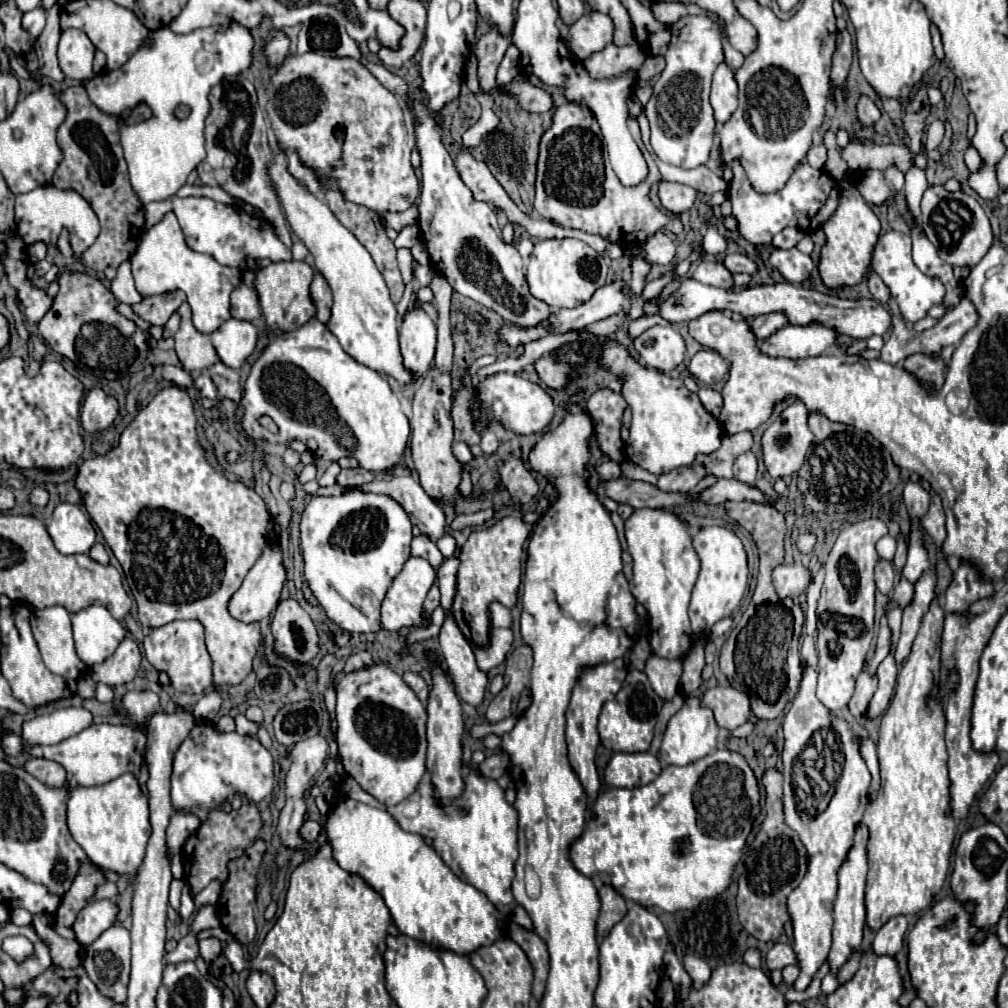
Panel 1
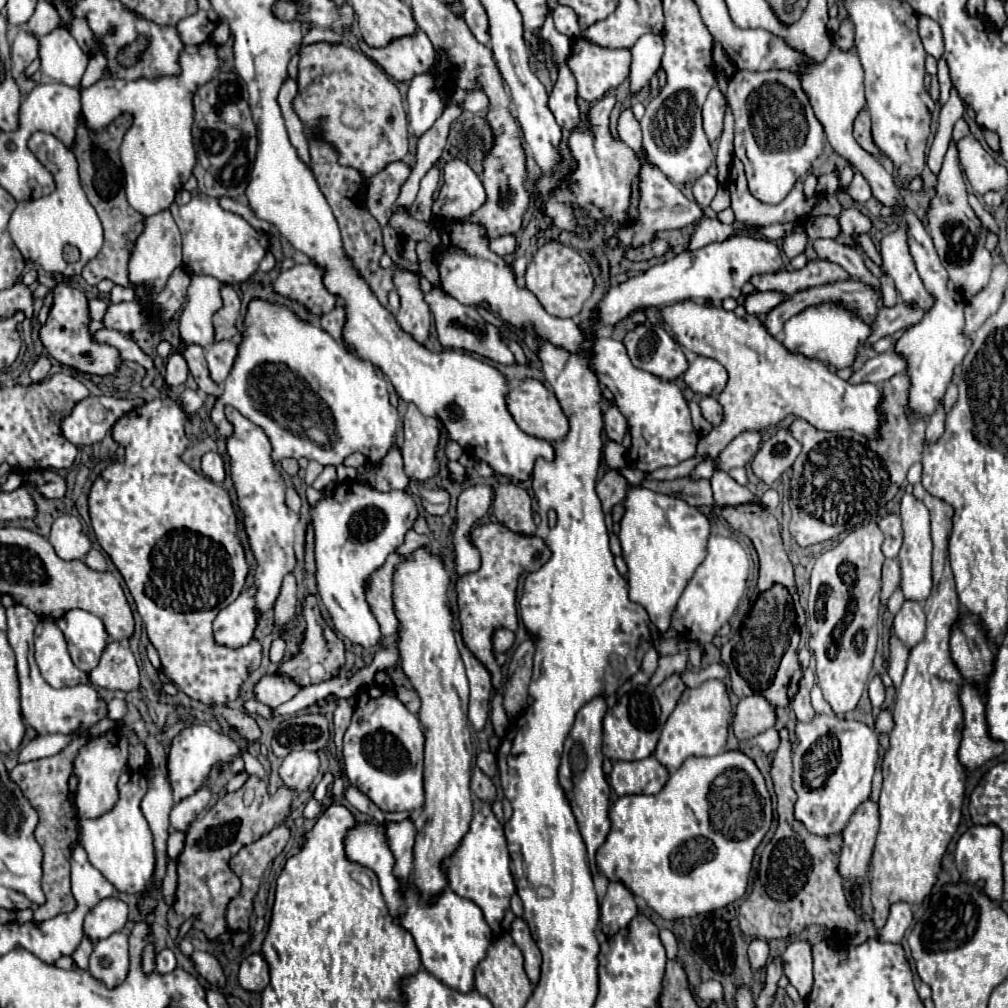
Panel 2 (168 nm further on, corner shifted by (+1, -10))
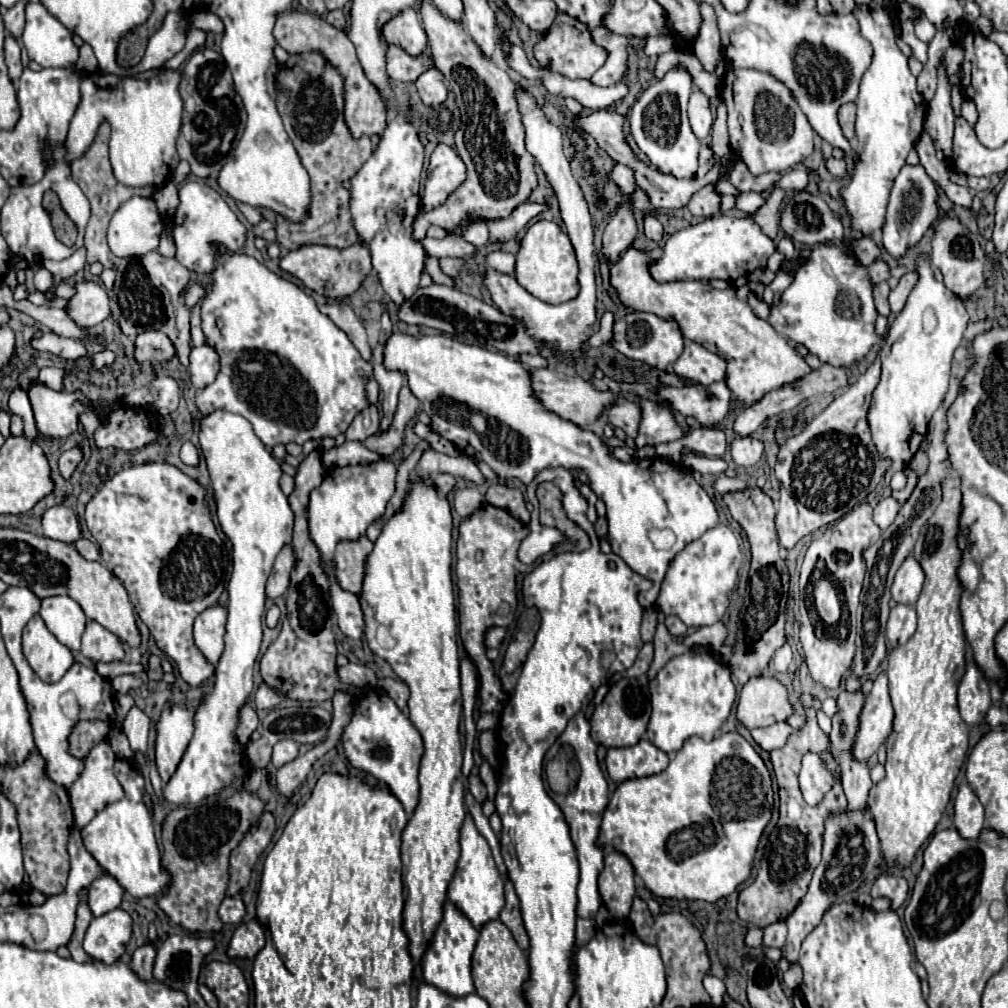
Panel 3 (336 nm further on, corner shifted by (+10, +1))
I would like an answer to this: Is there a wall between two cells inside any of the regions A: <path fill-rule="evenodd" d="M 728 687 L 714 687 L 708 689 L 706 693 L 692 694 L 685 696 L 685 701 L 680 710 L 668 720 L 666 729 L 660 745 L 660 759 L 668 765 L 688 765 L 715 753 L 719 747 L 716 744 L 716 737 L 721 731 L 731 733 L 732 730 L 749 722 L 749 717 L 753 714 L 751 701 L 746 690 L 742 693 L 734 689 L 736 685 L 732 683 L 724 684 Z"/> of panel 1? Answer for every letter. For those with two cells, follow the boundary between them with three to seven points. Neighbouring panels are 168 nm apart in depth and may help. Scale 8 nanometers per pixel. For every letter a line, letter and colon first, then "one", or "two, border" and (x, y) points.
A: two, border (700, 694), (701, 702), (711, 710), (716, 724), (722, 730)

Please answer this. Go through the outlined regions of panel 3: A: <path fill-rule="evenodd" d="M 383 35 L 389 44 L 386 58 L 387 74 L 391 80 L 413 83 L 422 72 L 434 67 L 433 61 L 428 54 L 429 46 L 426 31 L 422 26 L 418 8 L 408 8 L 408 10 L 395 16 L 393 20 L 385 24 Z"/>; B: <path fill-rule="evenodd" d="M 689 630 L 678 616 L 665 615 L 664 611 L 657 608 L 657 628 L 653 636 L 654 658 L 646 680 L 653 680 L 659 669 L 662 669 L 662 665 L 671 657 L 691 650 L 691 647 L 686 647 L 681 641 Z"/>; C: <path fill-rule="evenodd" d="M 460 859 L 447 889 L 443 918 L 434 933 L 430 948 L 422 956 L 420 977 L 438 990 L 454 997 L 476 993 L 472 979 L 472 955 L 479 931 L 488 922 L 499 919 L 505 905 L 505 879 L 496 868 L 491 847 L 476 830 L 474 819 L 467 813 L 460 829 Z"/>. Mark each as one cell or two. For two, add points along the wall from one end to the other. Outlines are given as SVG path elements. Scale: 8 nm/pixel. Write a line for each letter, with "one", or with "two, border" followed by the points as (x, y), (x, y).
A: two, border (389, 45), (397, 45), (403, 51), (414, 56), (427, 53)
B: two, border (667, 615), (664, 618), (664, 625), (673, 636), (680, 639)
C: two, border (447, 901), (463, 915), (479, 930)

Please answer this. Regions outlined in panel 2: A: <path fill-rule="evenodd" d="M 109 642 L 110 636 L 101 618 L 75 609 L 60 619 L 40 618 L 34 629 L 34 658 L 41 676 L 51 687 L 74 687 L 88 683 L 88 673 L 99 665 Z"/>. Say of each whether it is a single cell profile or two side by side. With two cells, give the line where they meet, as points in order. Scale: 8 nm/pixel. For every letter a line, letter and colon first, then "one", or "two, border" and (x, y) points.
A: two, border (56, 620), (58, 628), (66, 640), (68, 655), (72, 662), (87, 674)

